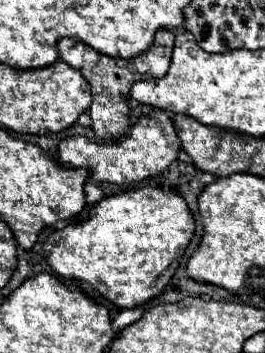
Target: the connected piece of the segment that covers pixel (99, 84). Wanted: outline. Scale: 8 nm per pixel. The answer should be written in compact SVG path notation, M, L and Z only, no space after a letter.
M160 29L154 37L154 43L144 53L140 53L138 57L132 57L132 59L108 57L108 55L96 53L92 47L84 45L80 39L66 37L66 39L58 41L60 59L66 61L70 67L78 69L92 87L92 105L90 105L88 113L92 117L92 129L100 139L118 139L128 131L128 127L130 127L130 121L128 121L128 115L130 115L128 91L130 91L130 87L142 79L164 77L170 67L172 47L174 47L174 31L168 31L168 29Z

